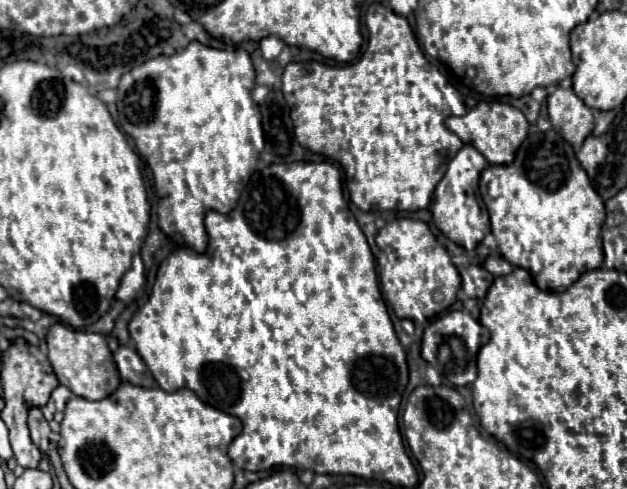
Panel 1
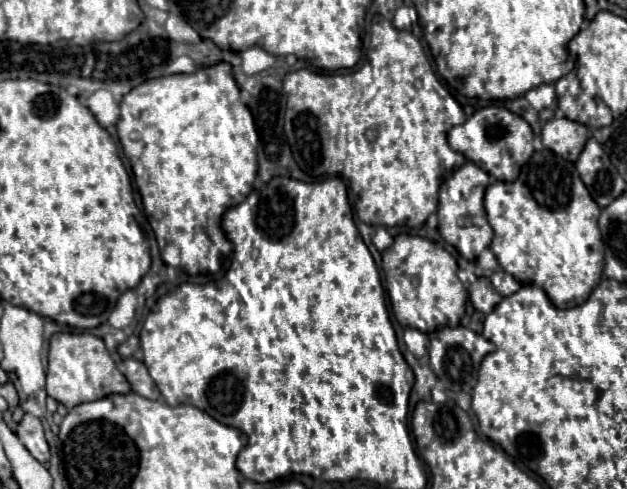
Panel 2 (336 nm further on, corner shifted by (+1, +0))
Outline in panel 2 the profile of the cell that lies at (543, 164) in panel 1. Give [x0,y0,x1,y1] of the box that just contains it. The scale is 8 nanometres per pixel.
[484,150,604,308]

